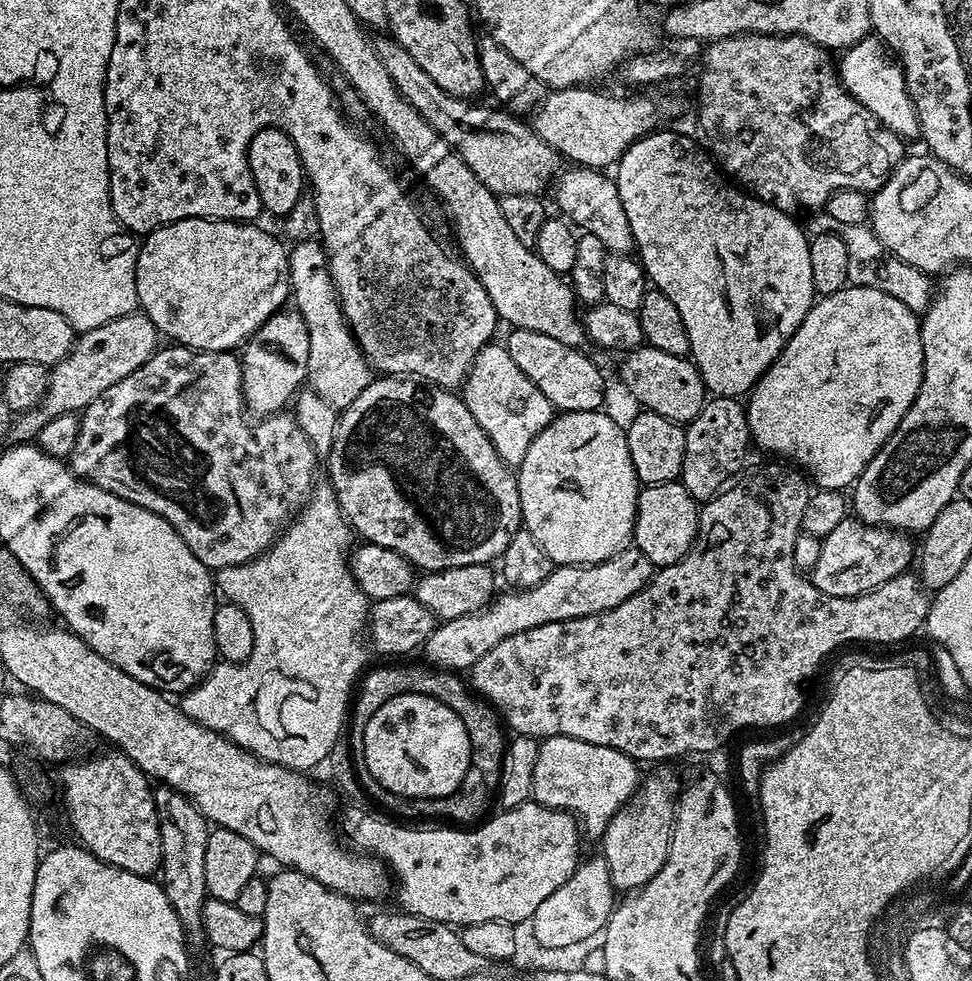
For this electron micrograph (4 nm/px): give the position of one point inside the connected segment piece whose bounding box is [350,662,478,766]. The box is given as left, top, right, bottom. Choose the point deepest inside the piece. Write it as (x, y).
(375, 688)

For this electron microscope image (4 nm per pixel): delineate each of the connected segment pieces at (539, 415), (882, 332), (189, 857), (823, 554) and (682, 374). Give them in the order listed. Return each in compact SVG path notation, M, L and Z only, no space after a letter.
M488 343L474 358L464 377L462 399L470 414L474 414L474 422L482 426L494 444L494 450L510 466L519 466L526 450L530 450L530 442L534 442L534 438L538 438L552 421L554 409L546 394L542 394L542 390L538 390L522 370L518 370L507 347L496 343Z
M849 286L829 296L820 296L813 303L806 318L802 318L802 326L798 326L798 330L794 330L790 342L786 342L782 354L778 354L776 361L765 370L759 382L752 387L752 391L747 393L748 435L755 447L757 444L758 447L765 448L768 452L777 452L780 455L777 457L806 470L811 483L817 489L848 490L859 481L856 480L859 476L861 479L867 473L868 464L878 454L880 447L894 434L894 430L902 422L906 410L910 410L923 381L924 359L922 358L920 320L917 313L911 312L905 304L898 302L898 298L890 298L890 294L882 294L882 290Z
M160 786L155 789L156 809L158 810L158 834L162 834L162 887L170 898L170 906L174 906L174 914L178 914L180 924L184 927L189 937L199 937L202 932L202 910L205 900L209 899L206 890L206 838L210 831L210 825L204 819L194 802L190 802L182 793L173 788Z
M847 516L844 518L842 522L838 524L828 534L826 537L823 537L821 539L822 548L820 552L820 557L818 558L818 562L816 562L815 566L810 571L810 579L813 585L815 585L816 588L822 590L823 593L830 594L831 597L856 597L861 596L862 593L868 593L872 589L876 589L880 585L884 585L886 582L894 579L894 577L898 577L903 573L904 571L907 571L909 569L908 565L911 560L913 563L914 560L914 544L912 548L912 544L910 542L911 537L907 533L903 533L897 529L886 529L886 528L878 528L874 527L869 524L864 524L857 520L855 517Z
M641 346L621 360L624 361L620 364L620 380L625 390L640 403L641 409L662 414L662 418L670 418L681 426L687 426L702 410L706 389L691 359Z

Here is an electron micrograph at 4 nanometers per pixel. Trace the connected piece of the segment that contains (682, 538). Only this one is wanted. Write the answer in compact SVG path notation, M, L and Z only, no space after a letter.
M679 482L649 484L641 487L636 503L636 531L634 546L650 558L656 568L665 568L678 562L692 549L696 540L698 501Z

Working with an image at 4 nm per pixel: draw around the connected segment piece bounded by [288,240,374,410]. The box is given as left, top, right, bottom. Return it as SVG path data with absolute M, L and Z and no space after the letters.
M316 240L295 243L289 251L288 276L293 305L302 314L310 337L307 383L311 391L333 408L348 408L374 378L371 365L361 354L335 297L323 245Z

